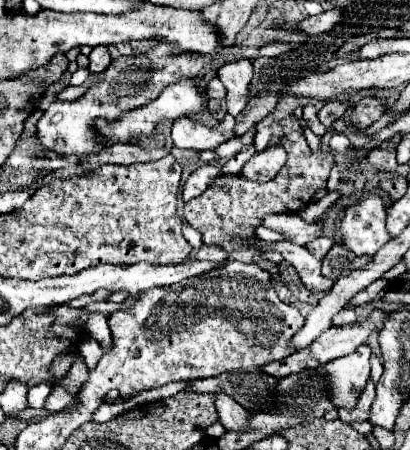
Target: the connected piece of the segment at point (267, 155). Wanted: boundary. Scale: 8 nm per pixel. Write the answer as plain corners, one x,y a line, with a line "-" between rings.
270,146
262,152
256,152
240,170
240,176
252,182
268,182
272,180
286,162
286,150
282,146

